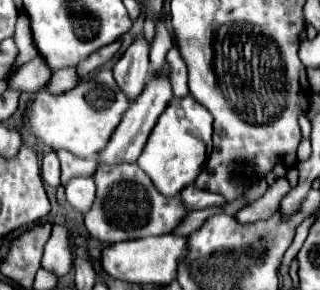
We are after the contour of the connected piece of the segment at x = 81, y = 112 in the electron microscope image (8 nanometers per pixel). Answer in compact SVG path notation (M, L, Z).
M101 69L63 95L51 95L45 87L41 87L35 101L31 103L31 117L27 127L53 151L67 149L77 157L91 159L105 149L129 105L131 103L115 83L111 69Z

